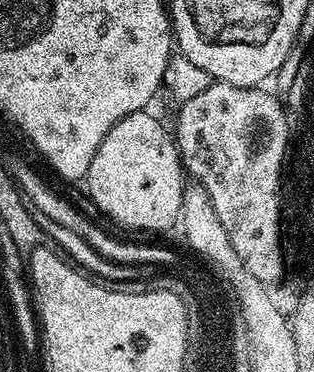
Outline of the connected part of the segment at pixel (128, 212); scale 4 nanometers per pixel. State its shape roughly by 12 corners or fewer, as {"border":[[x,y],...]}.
{"border":[[144,109],[87,170],[116,224],[163,233],[183,209],[172,132]]}

